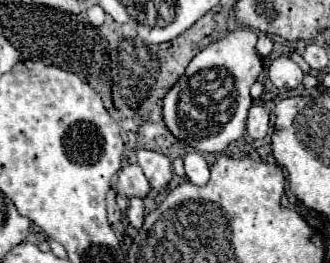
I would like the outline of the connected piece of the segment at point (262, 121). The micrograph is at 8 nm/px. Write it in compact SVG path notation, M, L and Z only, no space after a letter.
M254 103L250 107L250 113L248 113L248 121L246 121L246 129L248 129L248 135L252 139L264 139L268 135L268 129L270 129L270 123L268 123L270 115L266 111L264 105L260 103Z

